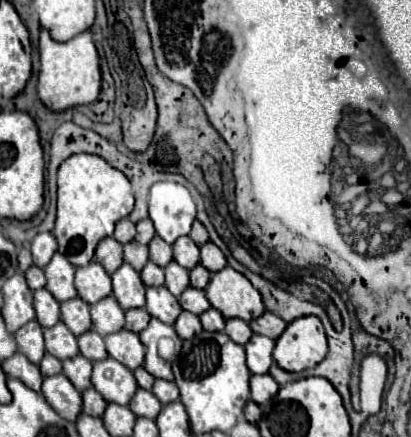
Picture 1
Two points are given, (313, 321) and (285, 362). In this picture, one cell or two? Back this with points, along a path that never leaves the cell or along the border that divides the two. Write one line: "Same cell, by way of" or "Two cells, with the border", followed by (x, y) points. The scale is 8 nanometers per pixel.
Same cell, by way of (297, 344)

